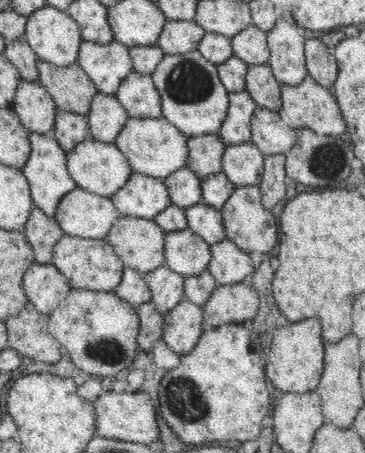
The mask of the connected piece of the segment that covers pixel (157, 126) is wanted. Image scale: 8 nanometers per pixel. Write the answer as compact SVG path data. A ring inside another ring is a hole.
M135 117L127 120L122 132L116 136L114 145L126 155L132 172L164 179L172 172L186 167L188 160L186 140L185 134L164 118Z

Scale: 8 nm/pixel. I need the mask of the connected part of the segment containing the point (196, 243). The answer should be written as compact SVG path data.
M190 229L166 233L164 265L183 277L198 276L212 260L210 245Z

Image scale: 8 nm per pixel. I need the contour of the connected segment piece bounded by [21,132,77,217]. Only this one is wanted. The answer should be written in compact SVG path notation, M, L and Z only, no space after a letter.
M32 132L28 134L28 139L31 144L31 154L21 171L30 184L30 195L32 195L34 206L40 208L48 216L54 217L60 200L77 187L76 181L69 175L68 167L66 167L67 152L51 134Z

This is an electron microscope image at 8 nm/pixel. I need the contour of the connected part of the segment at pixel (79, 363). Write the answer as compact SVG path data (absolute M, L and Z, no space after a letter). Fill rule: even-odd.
M72 288L60 304L48 315L49 333L61 344L61 350L68 353L74 368L88 374L97 374L97 378L114 379L114 375L124 368L133 366L132 360L138 351L138 332L140 317L133 305L120 298L115 292L88 291Z

